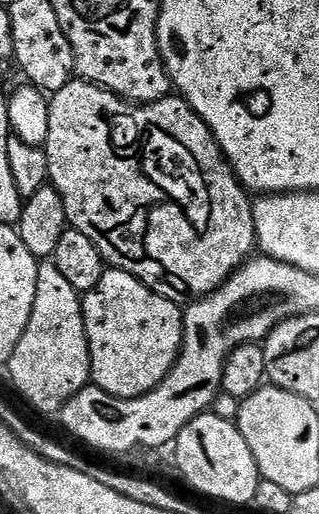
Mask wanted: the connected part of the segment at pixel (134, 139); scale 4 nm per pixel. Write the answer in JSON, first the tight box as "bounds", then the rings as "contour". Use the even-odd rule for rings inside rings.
{"bounds":[44,80,258,300],"contour":[[[75,80],[69,82],[64,88],[60,88],[60,92],[53,94],[49,103],[50,123],[44,149],[48,156],[50,182],[64,200],[67,223],[73,229],[84,232],[84,236],[88,236],[88,240],[92,240],[92,244],[96,244],[96,248],[100,248],[103,258],[113,269],[123,270],[136,276],[145,286],[161,288],[166,292],[179,290],[182,294],[191,294],[191,299],[197,300],[205,298],[207,294],[217,292],[238,269],[250,261],[258,244],[251,195],[238,181],[234,169],[230,167],[225,152],[220,148],[220,144],[208,128],[208,124],[204,124],[202,117],[186,103],[185,98],[171,96],[162,98],[158,102],[131,104],[119,98],[117,94],[113,94],[111,90],[105,90],[102,86]]]}

